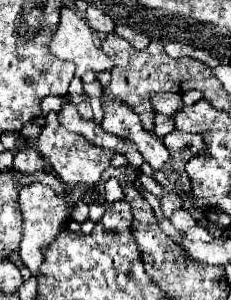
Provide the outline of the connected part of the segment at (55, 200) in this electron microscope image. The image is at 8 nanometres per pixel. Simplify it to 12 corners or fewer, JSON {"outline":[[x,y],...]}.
{"outline":[[44,184],[20,190],[20,258],[32,274],[88,192],[58,196]]}

